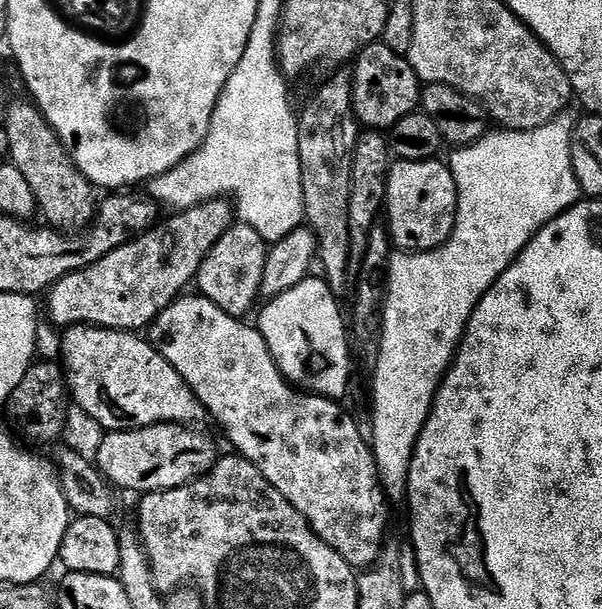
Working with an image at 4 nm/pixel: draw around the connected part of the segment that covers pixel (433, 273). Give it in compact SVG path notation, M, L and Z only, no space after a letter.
M562 112L547 124L543 124L534 130L506 130L498 129L498 134L494 132L486 133L484 138L474 142L472 146L463 146L452 151L453 155L447 158L447 165L453 174L455 188L457 189L457 219L453 225L453 231L449 239L438 246L435 250L423 250L420 252L397 252L390 257L387 263L389 270L389 291L385 294L385 306L383 302L383 313L379 318L379 334L381 330L381 351L377 354L377 371L373 374L373 438L371 434L371 449L373 460L377 464L377 477L379 485L385 491L385 497L390 503L404 507L407 502L407 491L409 489L409 469L413 453L417 447L417 441L421 435L421 430L425 422L429 419L429 412L433 409L433 399L444 379L446 370L449 369L454 354L457 353L457 343L465 334L465 325L469 323L469 317L479 304L479 300L495 284L495 280L517 259L521 249L533 239L534 236L548 222L555 220L565 210L576 206L582 201L583 195L581 185L573 171L571 164L571 136L575 125L574 115L569 112Z

